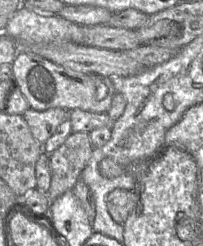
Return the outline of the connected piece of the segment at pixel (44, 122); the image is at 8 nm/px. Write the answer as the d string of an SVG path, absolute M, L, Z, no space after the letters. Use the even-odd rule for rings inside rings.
M29 108L23 114L33 137L42 145L55 133L59 125L68 119L69 111L63 108L51 108L36 111Z

